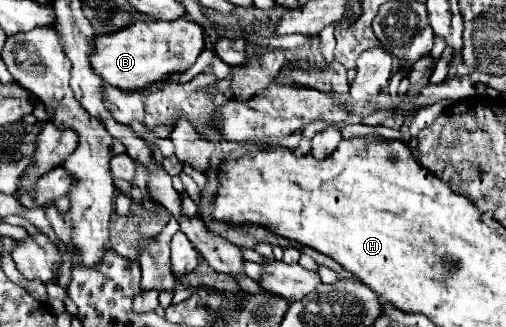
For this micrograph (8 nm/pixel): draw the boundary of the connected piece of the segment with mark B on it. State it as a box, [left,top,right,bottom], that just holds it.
[88,18,204,92]

